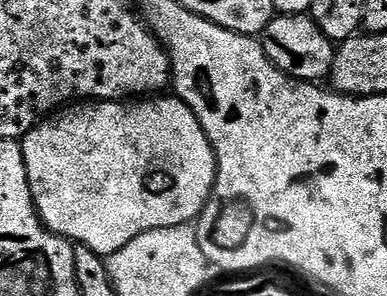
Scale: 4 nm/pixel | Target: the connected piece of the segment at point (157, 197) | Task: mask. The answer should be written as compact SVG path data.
M168 95L68 105L49 114L21 138L31 195L47 229L107 257L146 231L178 227L197 220L217 179L215 152L189 105L175 95L164 96Z

